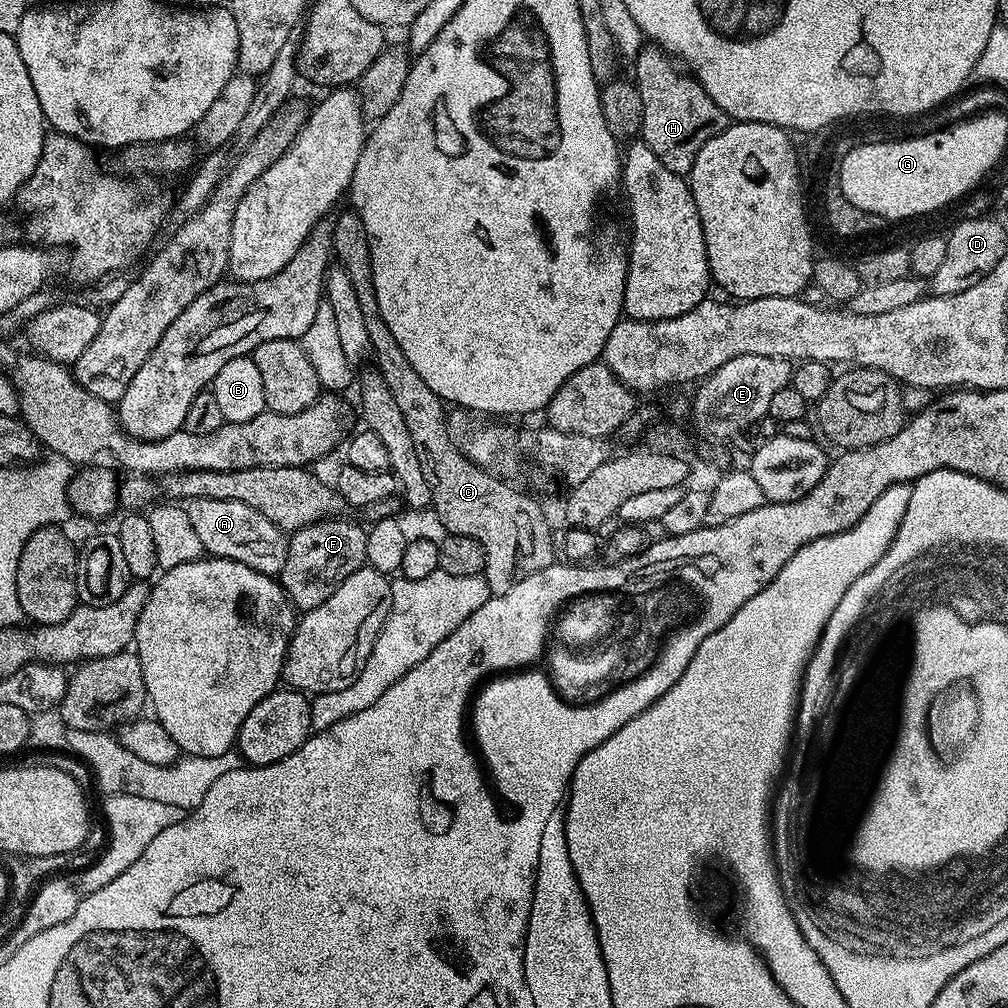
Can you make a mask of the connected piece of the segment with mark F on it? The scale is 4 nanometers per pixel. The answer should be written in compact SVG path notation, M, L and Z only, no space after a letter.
M344 519L319 520L288 536L286 564L282 566L278 579L293 608L301 613L314 610L314 606L322 606L322 602L326 602L326 598L330 598L330 594L350 578L350 574L367 565L368 533L365 525Z

